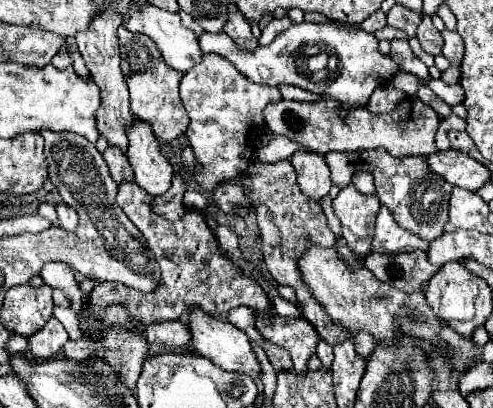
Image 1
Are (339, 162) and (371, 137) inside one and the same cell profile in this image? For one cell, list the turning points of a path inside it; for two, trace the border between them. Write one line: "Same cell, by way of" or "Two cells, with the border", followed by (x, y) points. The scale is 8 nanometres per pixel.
Two cells, with the border (324, 155), (330, 153), (330, 151), (365, 151), (382, 148), (392, 157), (398, 159), (409, 156), (426, 158)

